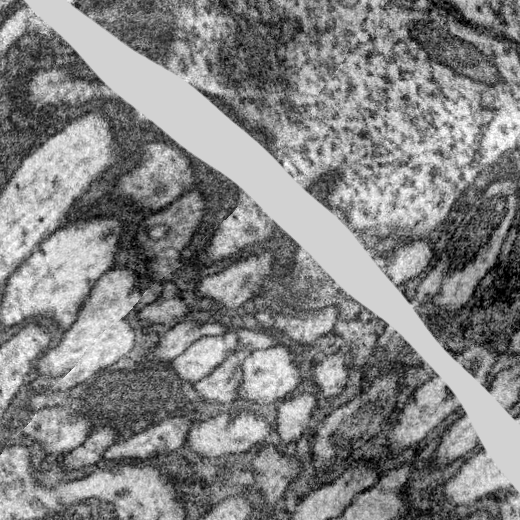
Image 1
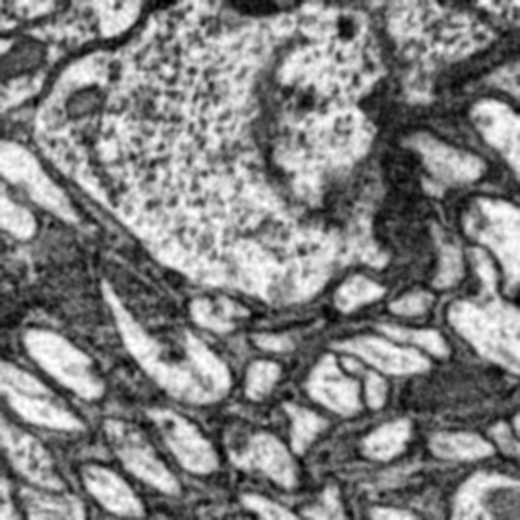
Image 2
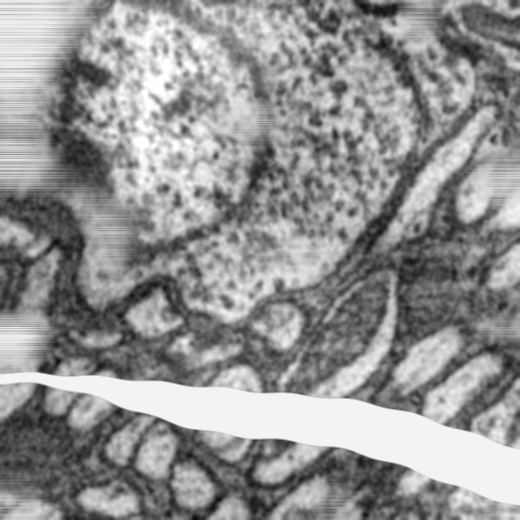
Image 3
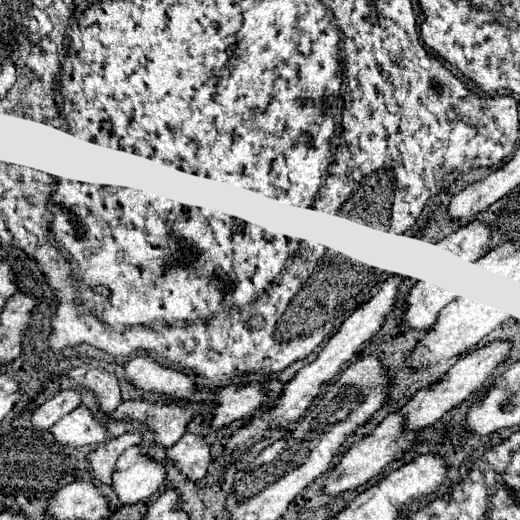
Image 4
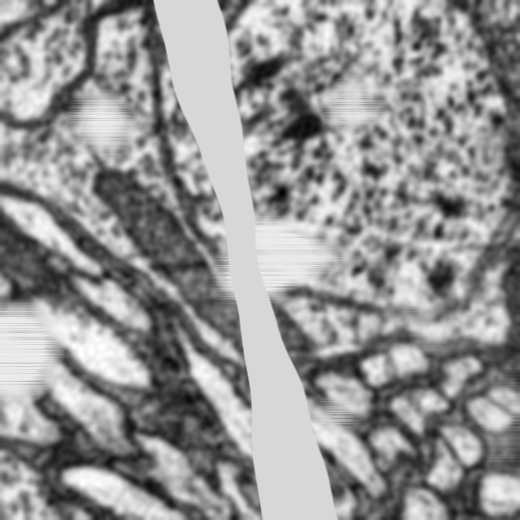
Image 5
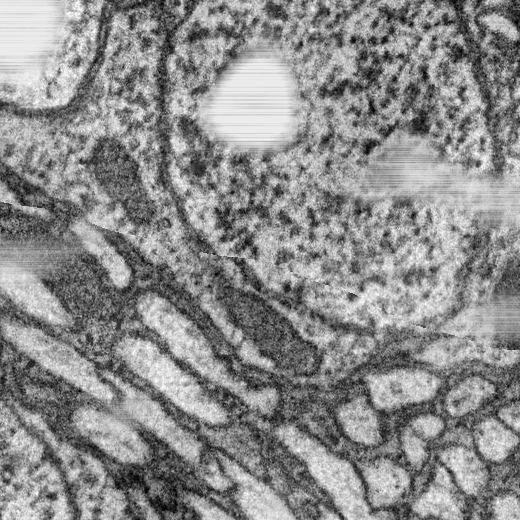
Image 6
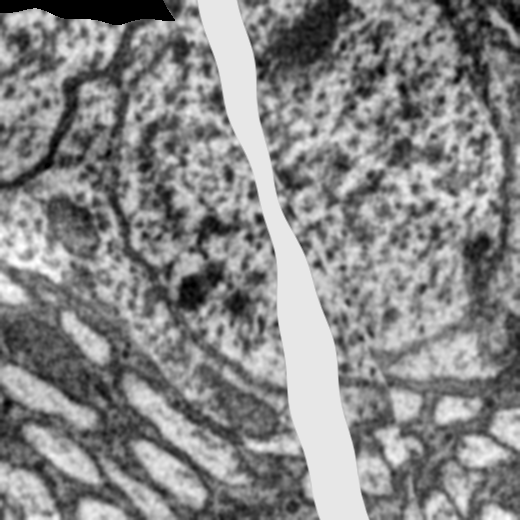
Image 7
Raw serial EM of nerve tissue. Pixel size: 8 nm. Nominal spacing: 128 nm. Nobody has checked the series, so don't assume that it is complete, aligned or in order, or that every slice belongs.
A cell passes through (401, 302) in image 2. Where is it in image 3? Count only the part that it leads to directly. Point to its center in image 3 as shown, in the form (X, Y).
(93, 341)

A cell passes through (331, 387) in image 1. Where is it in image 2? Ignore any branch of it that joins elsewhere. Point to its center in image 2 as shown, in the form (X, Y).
(262, 379)

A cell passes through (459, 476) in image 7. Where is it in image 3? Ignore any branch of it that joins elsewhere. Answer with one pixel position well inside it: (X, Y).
(119, 450)

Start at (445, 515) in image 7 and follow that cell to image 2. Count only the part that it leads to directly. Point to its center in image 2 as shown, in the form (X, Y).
(327, 386)

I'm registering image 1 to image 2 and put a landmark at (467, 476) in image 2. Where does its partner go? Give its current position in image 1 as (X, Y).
(111, 491)

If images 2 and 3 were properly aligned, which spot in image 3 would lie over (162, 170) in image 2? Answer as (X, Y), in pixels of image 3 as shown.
(346, 160)

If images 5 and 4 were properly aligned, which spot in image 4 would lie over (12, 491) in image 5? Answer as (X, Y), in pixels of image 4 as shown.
(461, 494)

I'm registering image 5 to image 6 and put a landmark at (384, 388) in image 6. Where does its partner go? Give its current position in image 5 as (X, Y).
(397, 378)

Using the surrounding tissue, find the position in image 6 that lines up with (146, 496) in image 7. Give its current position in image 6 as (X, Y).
(193, 436)

